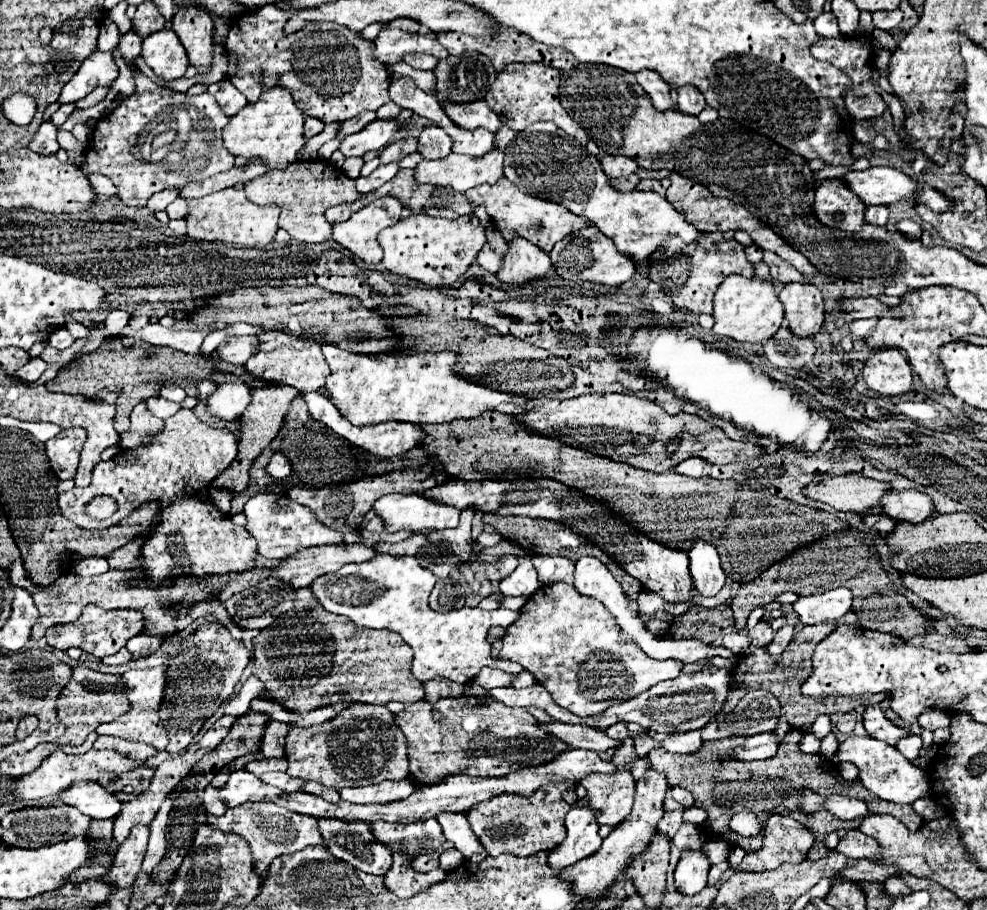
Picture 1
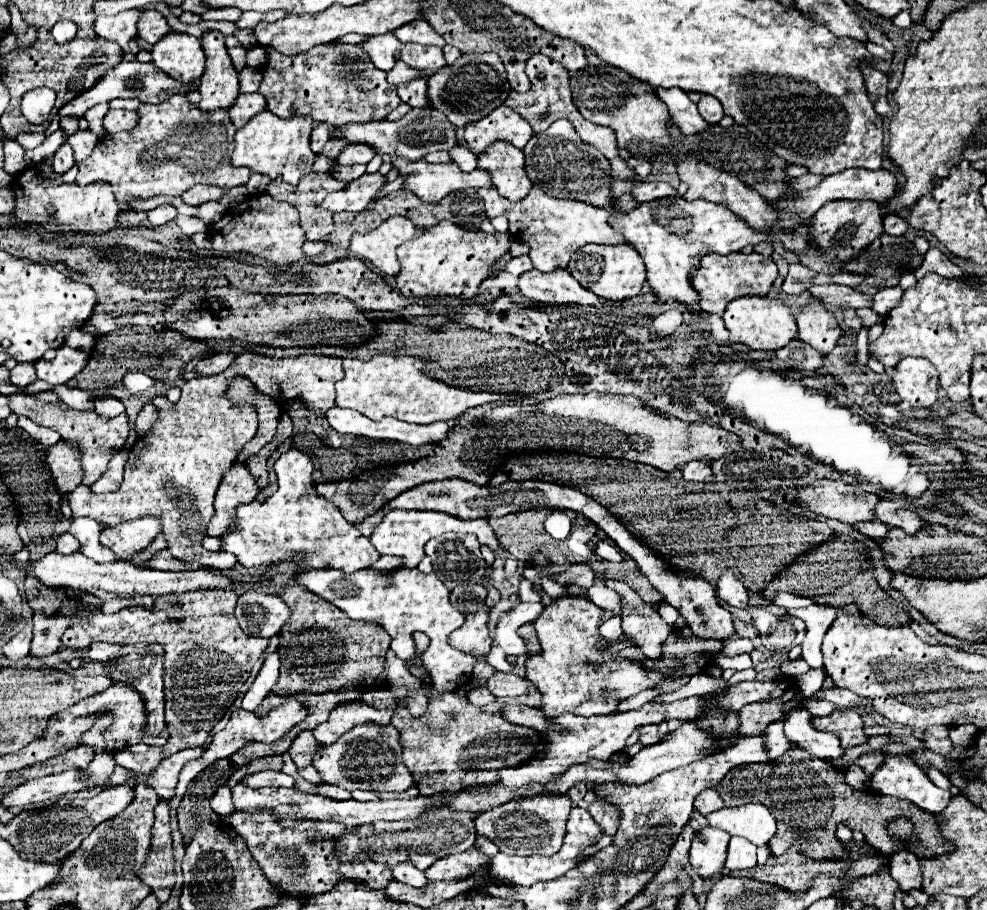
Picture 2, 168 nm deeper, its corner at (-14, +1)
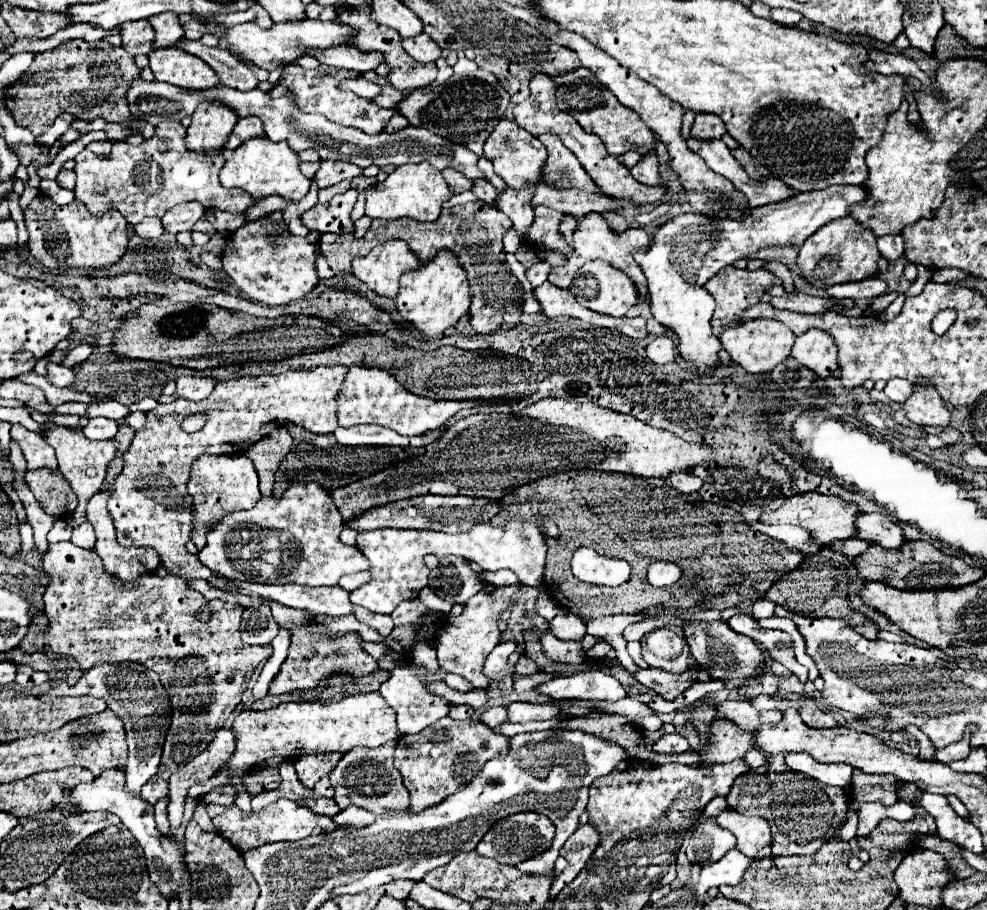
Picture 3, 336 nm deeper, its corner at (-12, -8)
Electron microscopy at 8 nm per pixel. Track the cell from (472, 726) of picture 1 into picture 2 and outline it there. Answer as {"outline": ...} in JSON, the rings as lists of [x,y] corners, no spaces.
{"outline":[[[463,690],[437,694],[423,716],[411,716],[405,702],[399,700],[399,710],[391,724],[401,736],[403,764],[409,768],[415,778],[415,786],[423,796],[459,792],[473,784],[493,784],[499,778],[501,768],[529,760],[535,748],[543,744],[537,730],[507,722],[501,716],[499,702],[475,708],[467,702],[467,694]]]}

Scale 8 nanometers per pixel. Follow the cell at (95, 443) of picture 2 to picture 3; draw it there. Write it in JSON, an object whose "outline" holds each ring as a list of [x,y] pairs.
{"outline":[[[47,421],[45,423],[45,431],[43,431],[45,441],[57,451],[57,461],[59,461],[59,471],[63,473],[63,477],[69,481],[69,485],[73,487],[79,505],[71,516],[65,518],[65,521],[73,528],[78,527],[86,521],[87,501],[101,489],[103,481],[105,481],[105,471],[107,465],[113,461],[115,453],[117,453],[117,439],[107,439],[107,441],[91,441],[83,435],[81,429],[69,429],[57,423]]]}

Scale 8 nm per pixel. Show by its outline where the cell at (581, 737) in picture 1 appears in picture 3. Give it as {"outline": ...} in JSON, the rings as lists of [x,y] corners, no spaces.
{"outline":[[[495,705],[495,707],[489,707],[485,713],[479,715],[479,719],[489,725],[491,729],[497,729],[499,725],[503,725],[507,721],[507,709],[503,705]]]}

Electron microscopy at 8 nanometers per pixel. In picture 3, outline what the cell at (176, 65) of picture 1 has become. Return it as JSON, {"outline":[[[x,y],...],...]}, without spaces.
{"outline":[[[177,47],[153,49],[153,53],[149,53],[149,67],[157,81],[183,89],[211,89],[219,85],[219,77],[209,65]]]}

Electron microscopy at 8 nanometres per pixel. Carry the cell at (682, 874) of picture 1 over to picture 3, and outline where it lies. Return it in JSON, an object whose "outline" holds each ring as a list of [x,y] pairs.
{"outline":[[[707,819],[695,827],[687,845],[687,857],[697,865],[709,865],[719,861],[733,847],[733,835],[721,829],[715,819]]]}

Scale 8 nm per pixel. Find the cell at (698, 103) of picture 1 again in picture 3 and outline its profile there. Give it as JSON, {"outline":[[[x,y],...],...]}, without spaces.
{"outline":[[[699,113],[691,127],[691,135],[701,139],[719,139],[723,133],[725,133],[725,125],[721,117],[709,113]]]}

